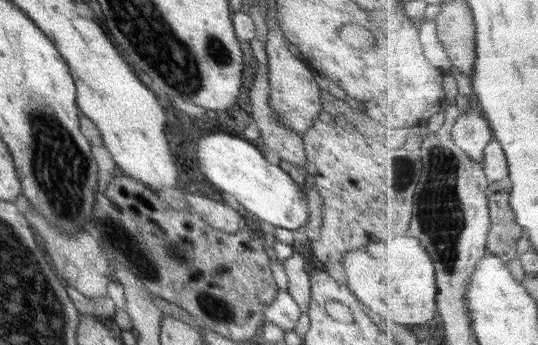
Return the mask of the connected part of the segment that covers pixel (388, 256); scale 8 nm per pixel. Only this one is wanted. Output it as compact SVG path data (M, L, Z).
M396 237L394 241L380 239L378 242L367 243L358 250L345 252L341 261L346 277L346 287L371 315L378 316L381 320L402 323L407 327L414 327L420 323L428 323L436 317L436 269L434 261L428 251L420 245L414 237Z

